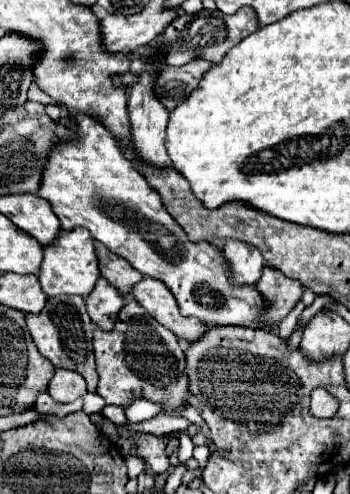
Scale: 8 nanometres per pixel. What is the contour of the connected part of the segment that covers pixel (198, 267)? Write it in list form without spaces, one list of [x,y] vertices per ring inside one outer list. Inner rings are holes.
[[[77,115],[75,121],[71,121],[71,127],[75,129],[77,141],[59,143],[51,151],[49,163],[43,171],[41,189],[37,193],[39,197],[51,201],[53,213],[59,217],[61,229],[67,229],[67,231],[73,227],[87,229],[93,235],[93,239],[107,245],[109,251],[113,251],[115,255],[121,255],[123,259],[127,259],[137,271],[141,271],[147,277],[163,281],[175,295],[183,315],[197,317],[207,325],[259,325],[259,319],[263,311],[267,309],[267,305],[257,285],[239,287],[231,283],[231,267],[227,265],[223,251],[207,241],[197,241],[197,243],[189,241],[185,231],[165,211],[159,193],[155,193],[149,187],[143,173],[139,173],[133,167],[133,163],[119,149],[113,135],[101,123],[91,119],[89,115]],[[163,229],[173,239],[173,243],[165,247],[163,247]]]

